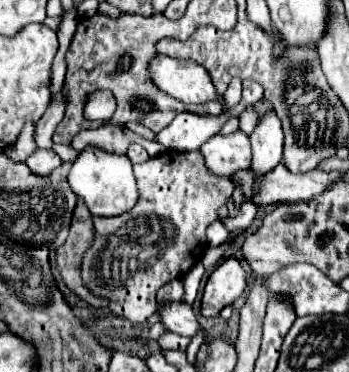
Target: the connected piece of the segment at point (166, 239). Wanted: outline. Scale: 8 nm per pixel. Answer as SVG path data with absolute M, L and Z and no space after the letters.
M166 151L158 157L148 159L142 165L134 165L134 175L140 189L140 199L128 213L120 217L92 217L94 241L82 255L82 283L96 297L108 299L108 309L114 317L130 323L142 323L156 311L156 291L172 281L180 279L194 263L198 263L206 251L206 227L218 219L218 209L234 191L234 183L226 177L212 175L200 151L178 153Z

